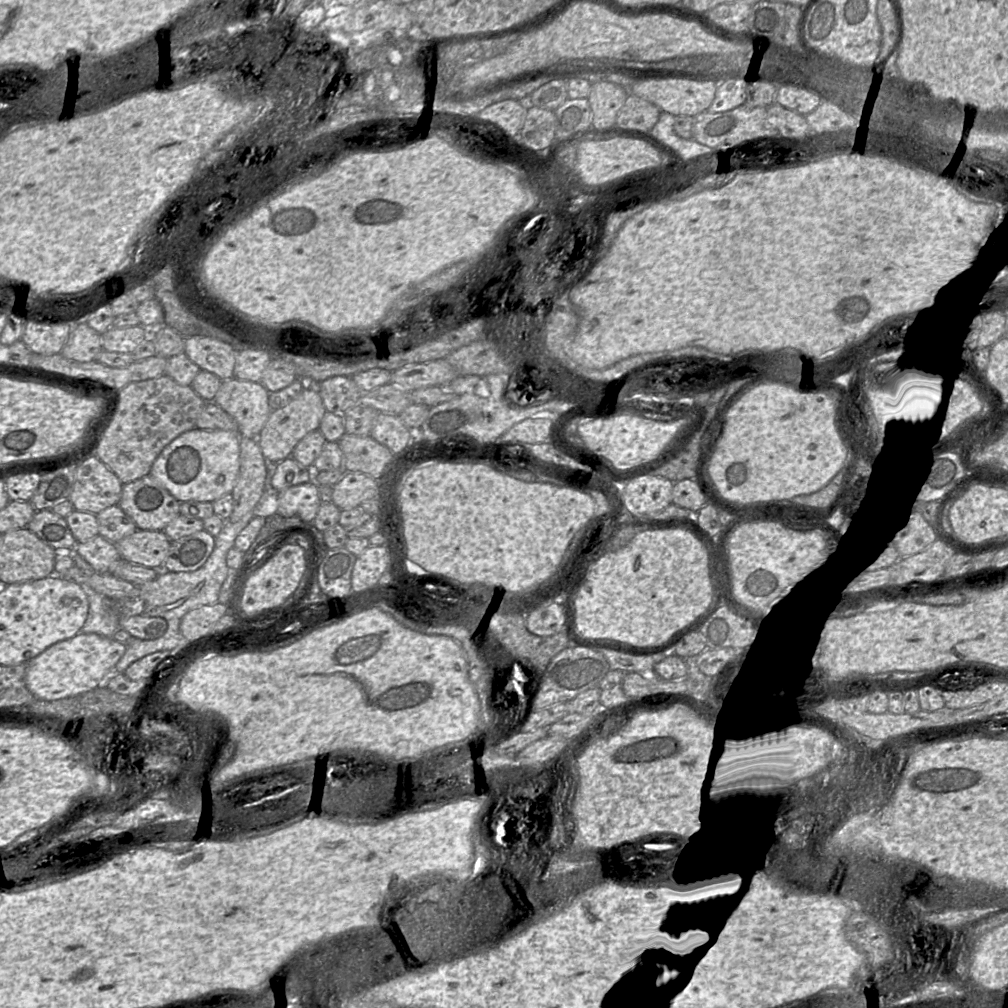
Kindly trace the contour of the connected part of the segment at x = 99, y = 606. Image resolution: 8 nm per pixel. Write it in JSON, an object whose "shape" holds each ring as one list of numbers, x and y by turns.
{"shape":[[81,584,81,586,87,595,89,610,80,633,95,633,113,638,119,630,119,615,116,612,116,603,94,591,87,584]]}

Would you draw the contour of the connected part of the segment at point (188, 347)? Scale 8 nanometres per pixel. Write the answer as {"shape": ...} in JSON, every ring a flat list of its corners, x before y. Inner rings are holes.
{"shape":[[185,337,184,353,200,370,213,373,221,380,234,378,235,349,230,344,212,337]]}

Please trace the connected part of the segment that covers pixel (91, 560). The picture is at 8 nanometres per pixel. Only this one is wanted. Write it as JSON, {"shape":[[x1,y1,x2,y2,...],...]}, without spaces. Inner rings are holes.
{"shape":[[100,535,86,542,76,543,74,553,90,564,95,572,112,574,122,559,114,543]]}

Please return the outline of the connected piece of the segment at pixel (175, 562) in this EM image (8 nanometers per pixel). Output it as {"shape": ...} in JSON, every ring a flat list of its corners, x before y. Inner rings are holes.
{"shape":[[204,529,171,541,168,554,161,567,169,572,191,572,204,565,215,546,215,537]]}

